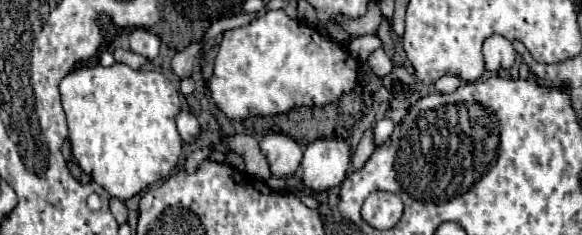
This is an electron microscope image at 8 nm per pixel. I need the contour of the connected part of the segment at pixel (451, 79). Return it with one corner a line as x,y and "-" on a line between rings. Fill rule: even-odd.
446,75
446,77
440,77
434,85
436,85
436,89
440,91
440,93
452,93
452,91
456,91
458,87
460,87
460,79
458,77
454,77
454,75

